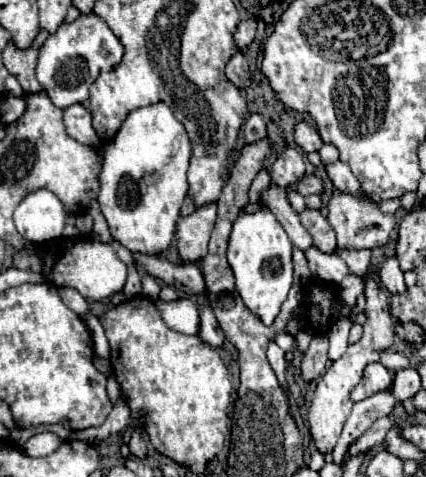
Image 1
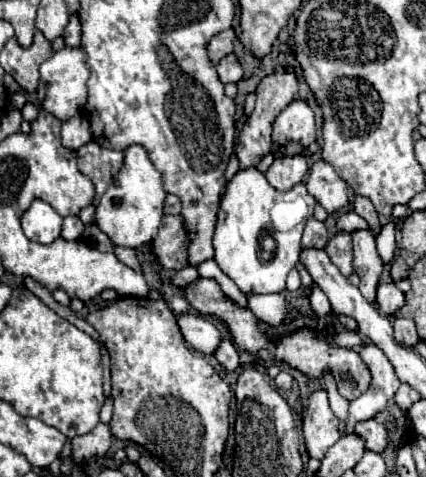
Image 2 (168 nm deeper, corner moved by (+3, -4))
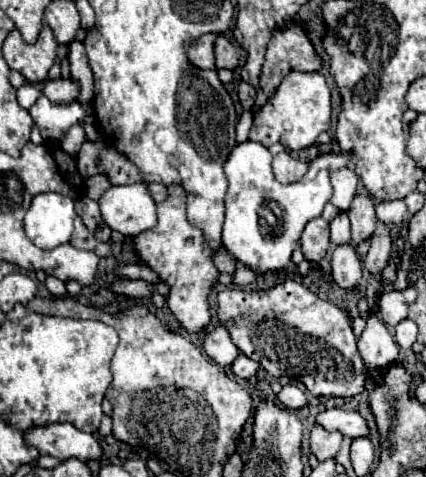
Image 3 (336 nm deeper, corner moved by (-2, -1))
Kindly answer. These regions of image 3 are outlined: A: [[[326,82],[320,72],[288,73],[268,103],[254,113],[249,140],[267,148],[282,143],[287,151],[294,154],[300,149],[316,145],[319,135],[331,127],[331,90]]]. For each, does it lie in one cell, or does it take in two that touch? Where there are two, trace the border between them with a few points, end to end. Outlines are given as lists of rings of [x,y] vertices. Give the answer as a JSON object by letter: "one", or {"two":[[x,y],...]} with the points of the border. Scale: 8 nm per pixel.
{"A":"one"}

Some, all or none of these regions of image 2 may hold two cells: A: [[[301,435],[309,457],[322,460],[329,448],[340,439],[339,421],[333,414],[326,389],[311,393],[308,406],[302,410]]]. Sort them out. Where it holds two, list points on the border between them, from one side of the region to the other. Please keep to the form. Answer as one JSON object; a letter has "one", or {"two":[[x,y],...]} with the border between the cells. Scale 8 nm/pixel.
{"A":"one"}

